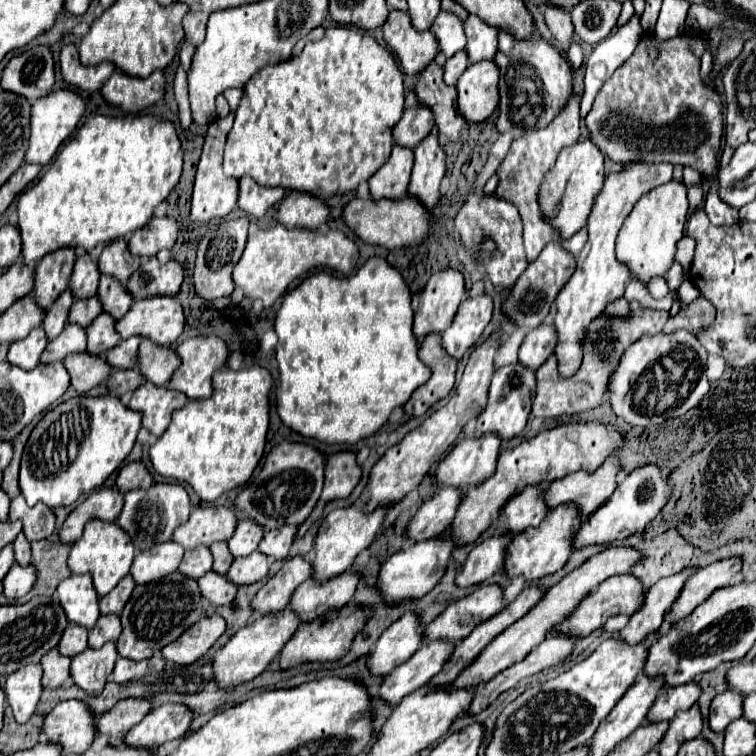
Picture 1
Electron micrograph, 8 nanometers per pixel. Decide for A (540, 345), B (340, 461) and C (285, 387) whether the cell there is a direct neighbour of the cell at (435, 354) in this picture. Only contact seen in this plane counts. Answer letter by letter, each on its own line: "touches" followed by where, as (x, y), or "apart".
A: apart
B: apart
C: touches (428, 375)

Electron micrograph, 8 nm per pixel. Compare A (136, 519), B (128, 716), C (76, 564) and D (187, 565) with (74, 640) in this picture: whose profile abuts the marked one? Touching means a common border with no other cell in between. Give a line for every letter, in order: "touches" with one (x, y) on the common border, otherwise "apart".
A: apart
B: apart
C: apart
D: apart

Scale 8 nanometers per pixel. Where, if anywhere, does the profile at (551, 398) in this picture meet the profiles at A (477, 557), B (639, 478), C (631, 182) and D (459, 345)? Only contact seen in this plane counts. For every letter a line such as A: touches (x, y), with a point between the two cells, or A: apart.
A: apart
B: apart
C: touches (582, 352)
D: apart

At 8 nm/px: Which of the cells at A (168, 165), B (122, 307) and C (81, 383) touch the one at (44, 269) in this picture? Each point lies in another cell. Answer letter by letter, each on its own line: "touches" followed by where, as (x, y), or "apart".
A: touches (53, 252)
B: apart
C: apart

